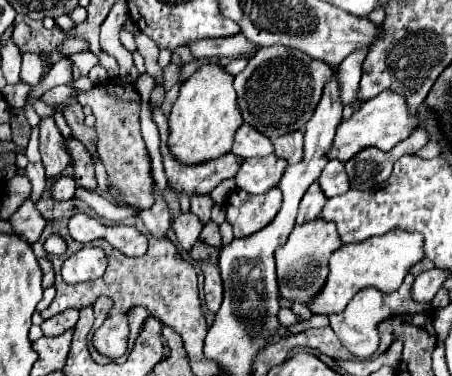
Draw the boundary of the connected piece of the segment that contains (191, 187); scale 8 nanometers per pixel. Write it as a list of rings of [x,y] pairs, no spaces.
[[[151,104],[152,118],[157,124],[160,132],[160,150],[163,154],[163,164],[165,164],[165,174],[169,184],[177,192],[193,194],[193,192],[211,192],[221,180],[233,178],[237,170],[243,164],[243,158],[235,156],[233,152],[227,152],[215,160],[207,160],[203,164],[181,164],[169,150],[167,140],[169,140],[168,120],[164,116],[161,108]]]

